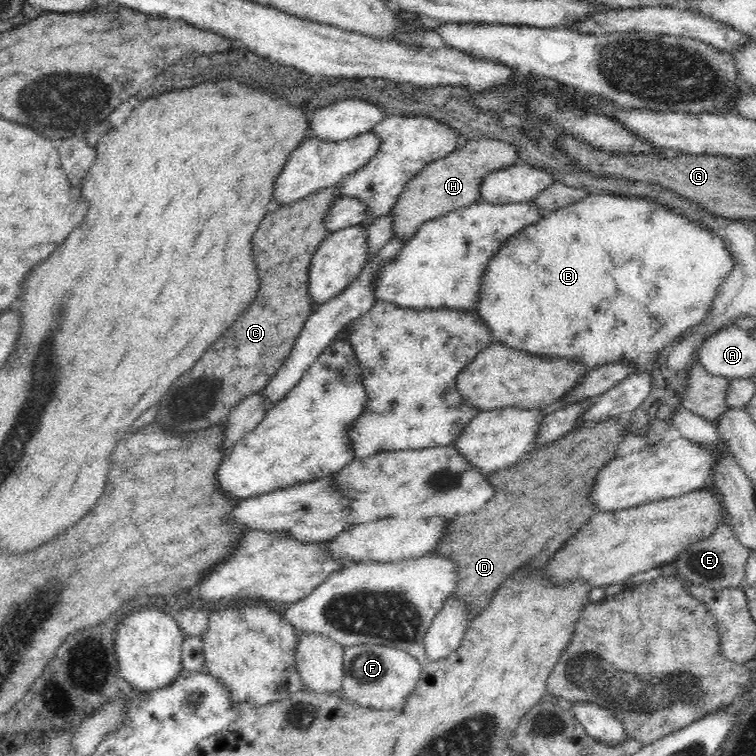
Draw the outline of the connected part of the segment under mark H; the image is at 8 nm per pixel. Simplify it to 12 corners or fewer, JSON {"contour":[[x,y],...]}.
{"contour":[[469,136],[406,183],[393,238],[478,203],[516,148]]}

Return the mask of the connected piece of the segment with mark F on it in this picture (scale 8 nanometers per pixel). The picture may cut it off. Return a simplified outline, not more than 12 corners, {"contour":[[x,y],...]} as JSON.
{"contour":[[391,646],[343,648],[341,690],[373,710],[406,704],[423,664]]}

